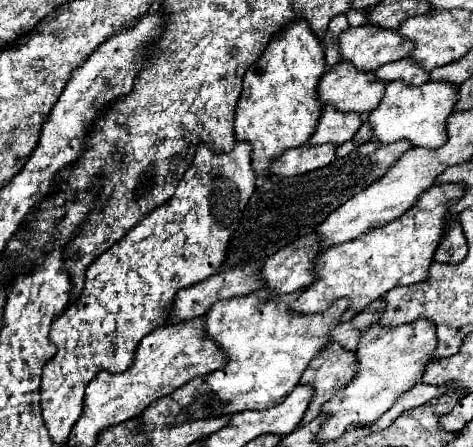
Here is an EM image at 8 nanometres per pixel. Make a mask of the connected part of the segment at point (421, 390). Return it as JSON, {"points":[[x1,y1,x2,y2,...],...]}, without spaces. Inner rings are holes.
{"points":[[416,383,416,387,404,391,404,395,400,395,400,399,396,399,394,407,388,409,388,413,384,413,380,419,376,419,376,423,368,425,370,431,380,431,380,429,386,429,400,413,412,409,412,407,418,407,434,397,440,397,444,393,444,387,434,387,434,385,426,385,426,383]]}

